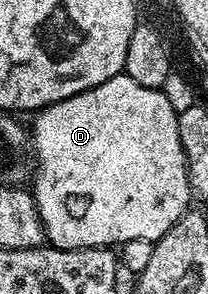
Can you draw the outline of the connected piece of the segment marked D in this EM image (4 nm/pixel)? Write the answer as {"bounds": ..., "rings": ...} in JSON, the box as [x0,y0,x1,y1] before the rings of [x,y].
{"bounds":[29,73,192,249],"rings":[[[118,73],[113,79],[101,83],[97,87],[87,89],[84,93],[73,95],[64,101],[58,101],[52,105],[38,110],[34,114],[35,126],[30,126],[29,137],[39,148],[39,165],[33,169],[33,192],[37,211],[43,220],[43,231],[46,240],[56,249],[98,249],[100,247],[122,247],[127,241],[133,239],[145,239],[146,241],[159,241],[177,219],[181,219],[183,213],[188,212],[189,203],[192,204],[191,188],[189,187],[189,175],[187,174],[187,160],[185,151],[181,147],[181,135],[179,134],[179,114],[176,113],[173,103],[163,94],[162,89],[150,89],[141,87],[137,79],[129,79],[126,73]]]}

